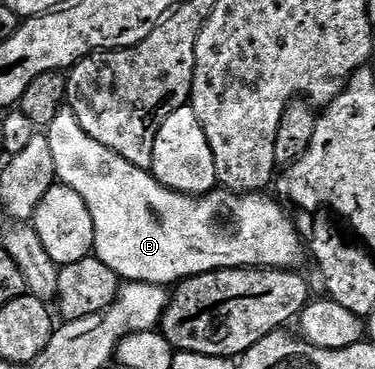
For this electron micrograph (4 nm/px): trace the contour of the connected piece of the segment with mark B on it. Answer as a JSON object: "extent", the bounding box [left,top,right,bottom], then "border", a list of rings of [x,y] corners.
{"extent":[47,105,307,285],"border":[[[68,105],[55,113],[55,121],[51,121],[47,134],[60,186],[75,189],[91,213],[95,225],[93,255],[121,281],[177,285],[193,275],[228,267],[275,267],[279,271],[292,271],[302,266],[305,255],[307,259],[302,236],[301,239],[297,236],[288,213],[276,203],[278,200],[268,199],[268,194],[214,189],[205,195],[184,195],[167,189],[149,171],[131,165],[131,161],[123,161],[123,157],[99,145],[99,141],[87,137]]]}

